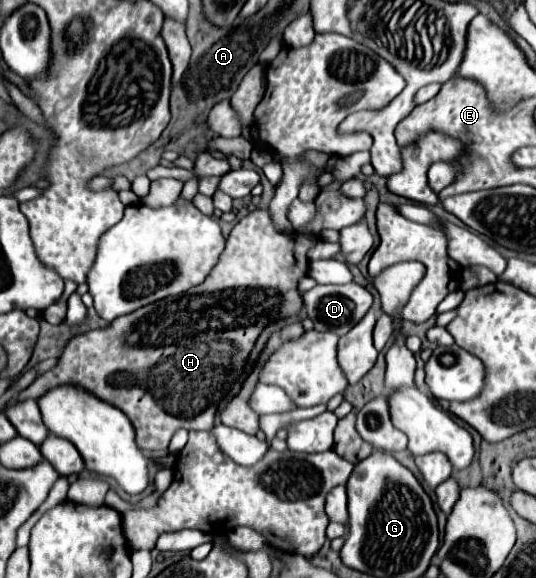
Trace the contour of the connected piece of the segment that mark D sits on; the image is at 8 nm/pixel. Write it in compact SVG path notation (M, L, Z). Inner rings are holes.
M355 281L347 283L347 285L315 285L311 291L303 293L303 305L307 311L307 317L313 321L313 329L315 331L331 331L335 335L345 335L347 331L351 331L369 311L373 303L371 293L357 285Z

